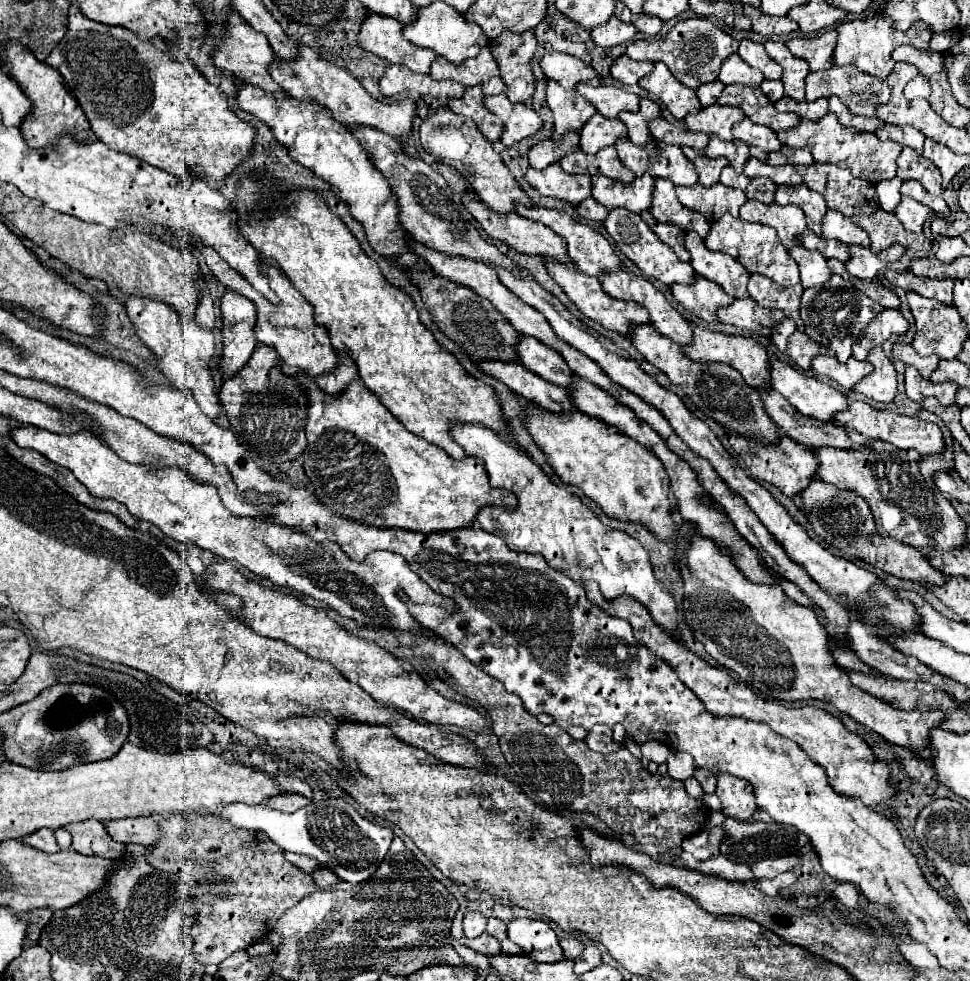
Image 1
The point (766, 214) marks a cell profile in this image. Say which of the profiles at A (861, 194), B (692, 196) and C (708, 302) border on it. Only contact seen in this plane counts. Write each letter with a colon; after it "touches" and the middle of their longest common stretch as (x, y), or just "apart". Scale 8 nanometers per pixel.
A: apart
B: touches (740, 207)
C: apart

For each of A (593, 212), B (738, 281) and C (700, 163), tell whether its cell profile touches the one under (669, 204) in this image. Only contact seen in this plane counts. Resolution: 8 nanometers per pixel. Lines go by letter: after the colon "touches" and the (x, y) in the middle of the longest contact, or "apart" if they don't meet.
A: apart
B: touches (696, 233)
C: apart

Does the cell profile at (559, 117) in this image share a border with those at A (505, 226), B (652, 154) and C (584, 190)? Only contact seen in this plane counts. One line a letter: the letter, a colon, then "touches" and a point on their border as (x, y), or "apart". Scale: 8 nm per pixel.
A: apart
B: apart
C: apart

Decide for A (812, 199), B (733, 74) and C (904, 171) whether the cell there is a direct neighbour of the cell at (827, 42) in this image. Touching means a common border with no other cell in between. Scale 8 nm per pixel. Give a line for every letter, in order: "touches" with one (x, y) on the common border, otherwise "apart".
A: apart
B: apart
C: apart

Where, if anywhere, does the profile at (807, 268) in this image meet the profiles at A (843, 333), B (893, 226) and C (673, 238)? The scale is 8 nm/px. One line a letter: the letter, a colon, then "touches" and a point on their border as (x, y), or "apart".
A: touches (819, 286)
B: apart
C: apart

